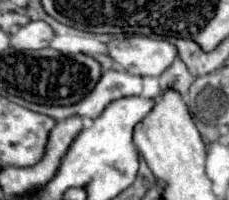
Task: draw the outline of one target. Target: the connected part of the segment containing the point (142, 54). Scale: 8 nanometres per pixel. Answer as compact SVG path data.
M147 36L113 38L107 42L107 54L119 62L125 72L135 76L161 76L177 58L173 44Z

